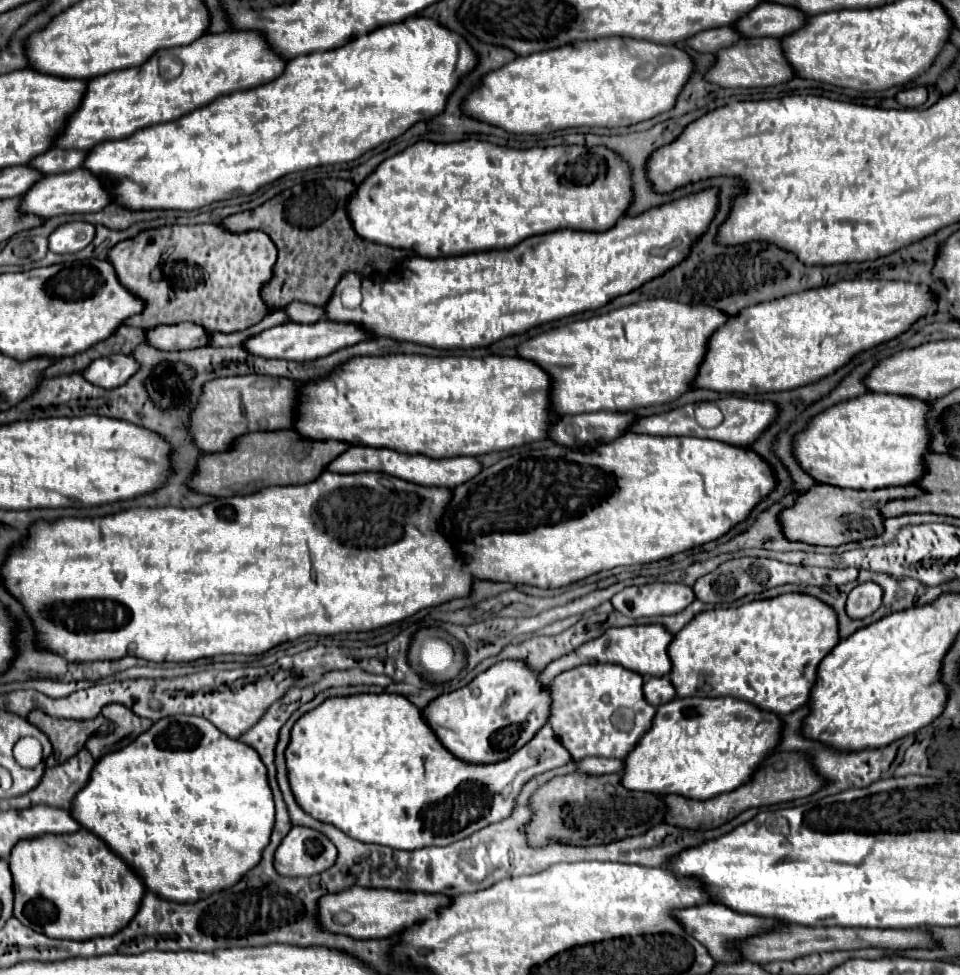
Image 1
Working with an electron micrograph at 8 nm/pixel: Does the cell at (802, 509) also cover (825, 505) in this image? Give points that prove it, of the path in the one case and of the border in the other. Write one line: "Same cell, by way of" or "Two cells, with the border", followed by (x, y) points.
Same cell, by way of (813, 509)

